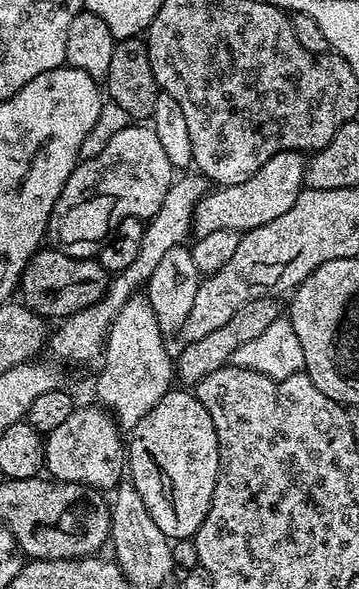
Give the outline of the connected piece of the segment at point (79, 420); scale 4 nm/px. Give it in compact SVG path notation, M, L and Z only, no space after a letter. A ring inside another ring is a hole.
M79 405L60 428L45 435L44 470L55 482L79 482L106 492L123 477L124 442L118 439L120 427L113 417L101 405L93 405Z

